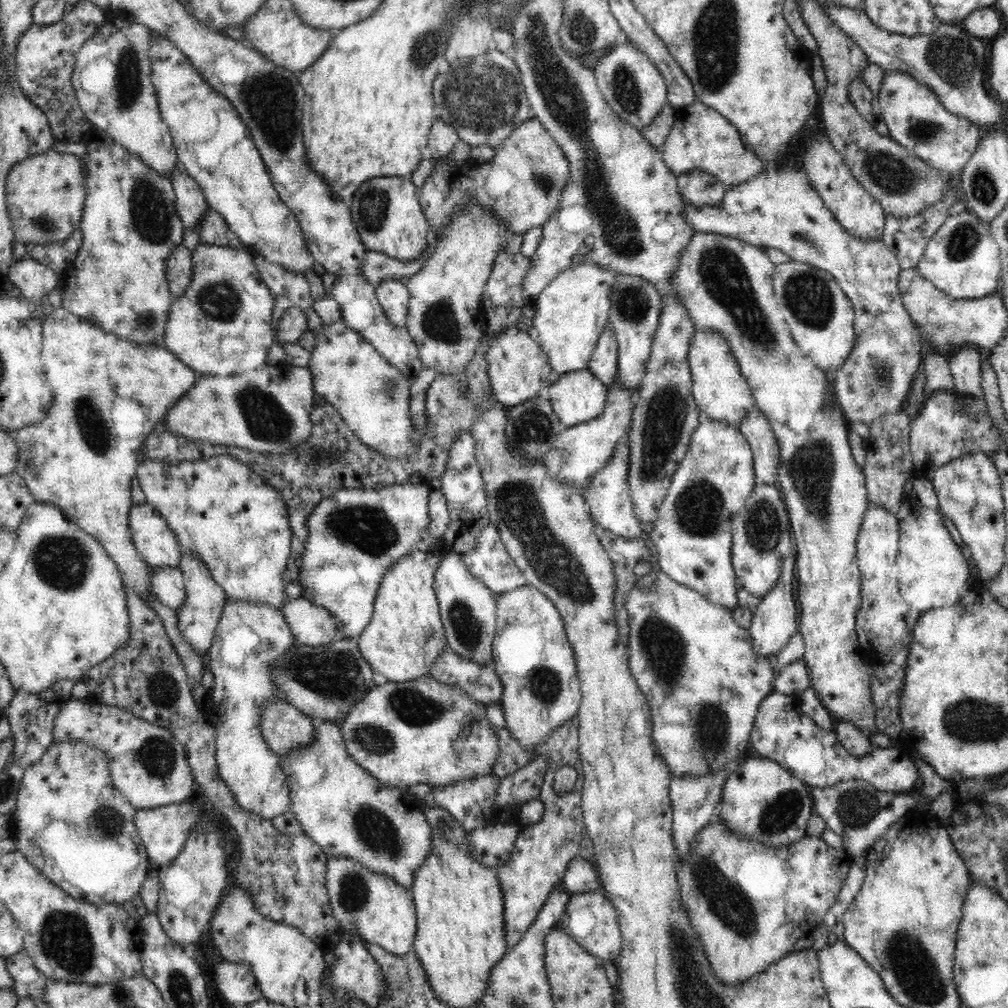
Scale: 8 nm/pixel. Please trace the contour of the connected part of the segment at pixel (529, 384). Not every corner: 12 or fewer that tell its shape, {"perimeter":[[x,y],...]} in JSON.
{"perimeter":[[502,330],[484,357],[504,408],[554,377],[540,341]]}

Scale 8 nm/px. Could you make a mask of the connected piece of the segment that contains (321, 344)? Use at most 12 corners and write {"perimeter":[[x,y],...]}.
{"perimeter":[[343,320],[321,323],[314,392],[389,458],[414,456],[410,379]]}

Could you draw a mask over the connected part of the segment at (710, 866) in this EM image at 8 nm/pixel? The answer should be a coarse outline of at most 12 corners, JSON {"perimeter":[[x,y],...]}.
{"perimeter":[[717,817],[679,862],[719,982],[744,984],[825,923],[851,864]]}

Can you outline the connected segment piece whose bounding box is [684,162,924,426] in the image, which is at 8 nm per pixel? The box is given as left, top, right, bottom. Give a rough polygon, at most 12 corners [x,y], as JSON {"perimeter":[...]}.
{"perimeter":[[768,164],[718,206],[723,234],[828,271],[854,348],[831,374],[848,423],[904,408],[924,342],[882,238],[846,232],[804,170]]}

